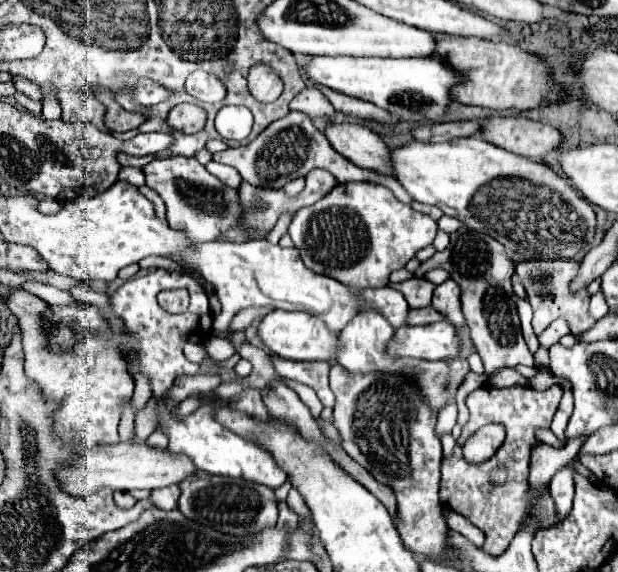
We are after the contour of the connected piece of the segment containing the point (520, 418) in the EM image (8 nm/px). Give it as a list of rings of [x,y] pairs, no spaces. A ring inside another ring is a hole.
[[[485,385],[475,389],[465,401],[471,417],[463,427],[453,453],[443,461],[439,497],[443,505],[465,515],[475,527],[479,527],[485,533],[485,545],[481,549],[487,551],[487,555],[501,555],[507,549],[509,541],[515,537],[517,529],[521,527],[525,515],[531,512],[541,515],[543,527],[549,527],[555,519],[555,509],[549,499],[548,489],[540,501],[529,502],[527,479],[531,447],[537,442],[535,431],[537,428],[550,428],[561,397],[563,397],[563,389],[559,385],[551,385],[545,391],[535,391],[531,387],[497,389]],[[485,423],[501,423],[507,431],[507,437],[499,447],[499,451],[489,461],[485,461],[483,465],[469,465],[461,455],[461,445],[477,431],[477,427],[483,427]],[[495,463],[507,463],[507,483],[503,485],[495,485],[491,483],[491,479],[487,479],[487,475],[495,469]]]

